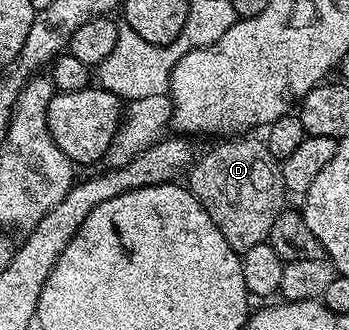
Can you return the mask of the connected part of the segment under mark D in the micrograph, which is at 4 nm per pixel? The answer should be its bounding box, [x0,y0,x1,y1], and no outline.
[187,137,287,253]

